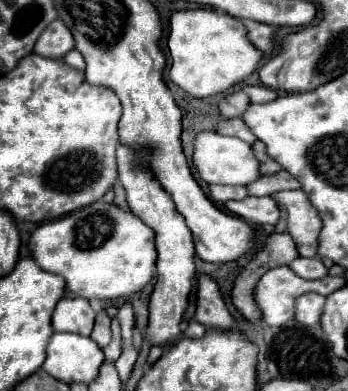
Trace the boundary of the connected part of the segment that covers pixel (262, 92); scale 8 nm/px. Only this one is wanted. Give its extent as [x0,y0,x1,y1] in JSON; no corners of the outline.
[242,85,277,103]

